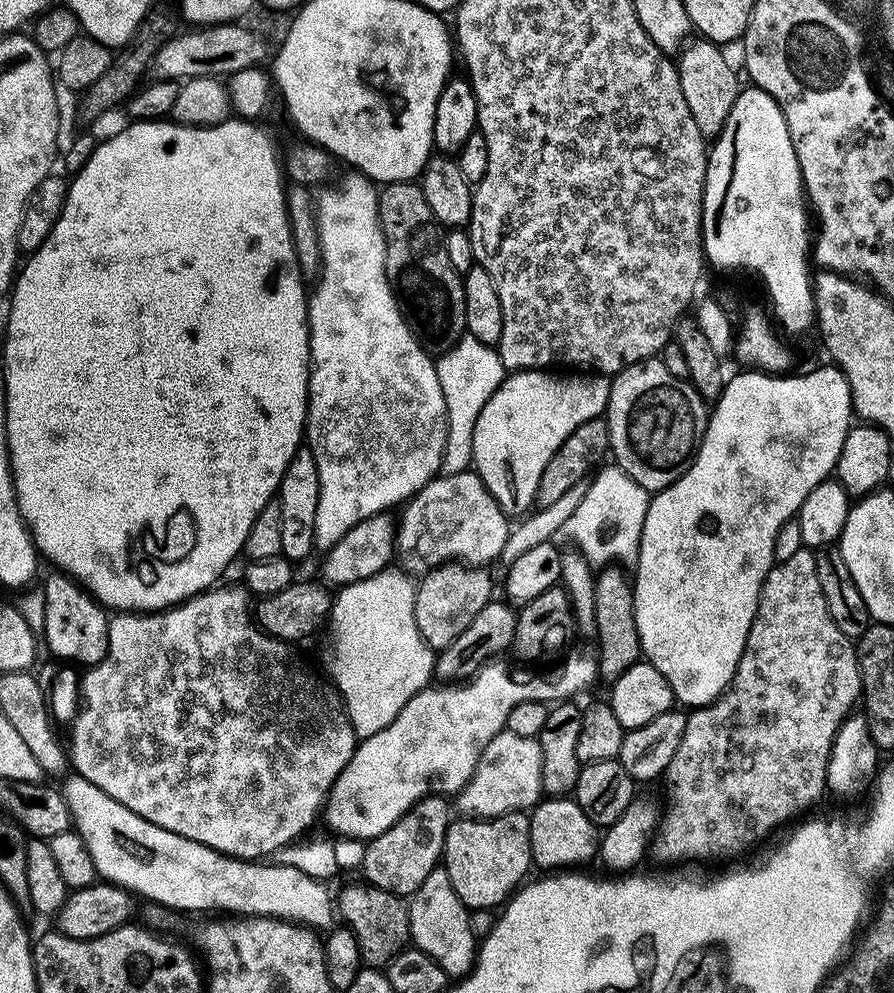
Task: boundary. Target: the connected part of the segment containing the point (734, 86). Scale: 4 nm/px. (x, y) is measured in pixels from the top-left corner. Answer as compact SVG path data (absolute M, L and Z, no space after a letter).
M689 39L680 49L676 64L682 98L686 98L686 106L690 106L690 114L694 114L694 122L698 122L698 130L702 130L705 138L715 138L722 130L730 114L730 106L734 106L742 87L742 81L739 80L741 77L734 70L730 70L720 49L721 45L714 44L711 40Z

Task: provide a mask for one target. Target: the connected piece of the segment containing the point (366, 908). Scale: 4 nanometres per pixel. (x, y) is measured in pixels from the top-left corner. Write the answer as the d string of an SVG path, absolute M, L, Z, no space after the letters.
M367 882L348 884L338 892L338 916L351 928L358 942L360 963L372 970L383 969L410 944L408 900L398 894L376 888Z

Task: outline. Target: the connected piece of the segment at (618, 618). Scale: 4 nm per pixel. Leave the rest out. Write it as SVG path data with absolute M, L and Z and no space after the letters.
M604 566L596 572L594 590L594 639L600 643L598 651L598 676L601 681L613 682L623 672L641 659L638 626L634 622L634 594L632 580L620 566Z

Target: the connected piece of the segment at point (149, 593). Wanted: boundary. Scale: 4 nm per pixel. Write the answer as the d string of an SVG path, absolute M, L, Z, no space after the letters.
M161 118L161 119L159 119L159 120L137 120L137 121L135 121L135 122L132 122L132 123L129 123L129 125L130 125L130 126L129 126L129 128L124 128L124 129L122 129L122 130L121 130L121 132L116 132L116 133L114 133L114 134L113 134L113 136L112 136L112 137L110 137L110 138L109 138L109 140L103 140L103 139L101 139L101 140L100 140L100 141L99 141L99 143L97 143L97 145L96 145L96 149L95 149L95 150L93 150L93 153L92 153L92 154L90 154L90 158L89 158L89 160L88 160L88 161L87 161L87 162L86 162L86 164L85 164L85 165L84 165L84 166L82 166L82 168L81 168L81 170L80 170L80 172L78 172L78 173L75 173L75 175L73 175L73 176L72 176L72 177L71 177L71 180L70 180L70 183L69 183L69 185L68 185L68 197L67 197L67 198L66 198L66 202L65 202L65 203L64 203L64 205L63 205L63 206L62 206L62 214L61 214L61 215L60 215L60 217L59 217L59 218L58 218L58 222L54 222L54 230L50 230L50 234L49 234L49 235L48 235L48 241L47 241L47 242L46 242L46 243L45 243L45 244L44 244L44 245L43 245L43 246L42 246L42 247L41 247L41 248L39 248L39 249L38 249L38 250L37 250L37 252L34 252L34 253L31 253L31 255L29 255L29 256L28 256L28 257L27 257L27 259L25 259L25 260L28 260L28 261L26 261L26 262L25 262L25 264L24 264L24 261L23 261L23 264L22 264L22 267L21 267L21 268L20 268L20 269L19 269L19 272L18 272L18 275L17 275L17 276L16 276L16 277L15 277L15 280L14 280L14 283L13 283L13 285L12 285L12 287L11 287L11 289L10 289L10 297L11 297L11 296L12 296L12 305L10 305L10 306L9 306L9 308L8 308L8 333L6 333L6 334L5 334L5 336L4 336L4 408L2 408L2 415L3 415L3 416L4 416L4 417L5 417L5 418L6 418L6 430L7 430L7 431L8 431L8 459L9 459L9 460L11 460L11 462L12 462L12 481L13 481L13 482L14 482L14 486L15 486L15 487L16 487L16 501L17 501L17 502L18 502L18 510L19 510L19 511L20 511L20 513L21 513L21 514L22 514L22 518L23 518L23 519L24 519L24 524L25 524L25 526L26 526L26 527L27 527L27 528L28 528L28 533L30 533L30 535L31 535L31 536L32 536L32 543L33 543L33 544L35 544L35 545L36 545L36 550L37 550L37 553L39 553L39 555L40 555L40 556L41 556L41 557L43 557L43 559L44 559L44 556L45 556L45 558L46 558L46 559L48 559L48 560L49 560L49 562L50 562L50 563L52 563L52 566L55 566L55 567L56 567L56 568L57 568L57 569L59 569L59 571L62 571L62 572L66 572L66 573L68 573L68 575L69 575L69 576L71 576L71 577L72 577L72 579L74 579L74 580L77 580L77 581L78 581L78 582L79 582L79 583L80 583L80 584L81 584L81 585L82 585L82 587L83 587L83 588L84 588L84 589L85 589L85 590L87 590L87 592L89 592L89 593L90 593L90 595L92 595L92 596L93 596L93 598L94 598L94 599L95 599L95 600L97 600L97 602L99 602L99 604L102 604L102 605L104 605L104 607L105 607L105 609L108 609L108 610L115 610L115 611L116 611L116 612L117 612L117 613L121 613L121 612L138 612L138 613L141 613L141 614L147 614L147 613L150 613L150 612L162 612L162 611L164 611L164 609L165 609L165 608L174 608L174 607L176 607L176 605L177 605L177 604L179 604L179 603L181 603L181 602L183 602L183 601L185 601L185 600L187 600L187 599L188 599L188 597L190 597L190 596L199 596L199 595L200 595L200 593L201 593L201 592L203 592L203 591L205 591L205 590L208 590L208 589L211 589L211 588L212 588L212 587L213 587L213 585L215 585L215 584L216 584L216 583L217 583L217 581L219 581L219 580L216 580L216 579L218 579L218 578L219 578L219 576L220 576L220 575L222 575L222 574L223 574L223 572L224 572L224 571L226 571L226 570L227 570L227 568L228 568L228 567L230 567L230 566L231 566L231 564L232 564L232 559L234 559L234 558L235 558L235 556L236 556L236 555L237 555L237 556L238 556L238 557L239 557L239 556L240 556L240 555L241 555L241 553L243 553L243 551L244 551L244 543L245 543L245 542L246 542L246 538L247 538L247 537L248 537L248 535L249 535L249 534L250 534L250 530L251 530L251 529L252 529L252 527L253 527L253 526L254 526L254 518L258 518L258 514L262 514L262 510L263 510L263 509L264 509L264 507L266 507L266 506L267 506L267 504L269 504L269 502L270 502L270 501L271 501L271 500L273 500L273 498L274 498L274 497L275 497L275 496L276 496L276 495L277 495L277 492L278 492L278 489L279 489L279 486L280 486L280 479L281 479L281 478L282 478L282 474L283 474L283 473L284 473L284 471L285 471L285 470L286 470L286 466L290 466L290 458L291 458L291 457L292 457L292 455L293 455L293 454L294 454L294 453L295 453L295 452L296 452L296 450L297 450L297 448L299 448L299 447L301 447L301 444L302 444L302 441L303 441L303 440L304 440L304 439L305 439L305 436L306 436L306 425L307 425L307 422L308 422L308 369L309 369L309 367L310 367L310 361L309 361L309 358L308 358L308 296L307 296L307 295L306 295L306 288L305 288L305 292L304 292L304 283L306 283L306 280L305 280L305 277L304 277L304 276L303 276L303 275L302 275L302 273L301 273L301 270L300 270L300 267L299 267L299 266L298 266L298 258L297 258L297 257L296 257L296 247L295 247L295 246L294 246L294 242L293 242L293 241L292 241L292 231L291 231L291 230L290 230L290 222L289 222L289 221L288 221L288 197L287 197L287 195L286 195L286 176L285 176L285 173L284 173L284 172L283 172L283 171L282 171L282 160L281 160L281 157L280 157L280 156L279 156L279 158L278 158L278 157L276 157L276 148L275 148L275 146L274 146L274 145L272 145L272 136L271 136L271 134L270 134L270 133L268 133L268 132L267 132L267 130L266 130L266 129L264 129L264 128L259 128L259 126L258 126L258 125L259 125L259 123L256 123L256 122L253 122L253 121L251 121L251 120L242 120L242 119L239 119L239 118L229 118L229 119L228 119L228 120L226 120L226 121L222 121L222 122L221 122L221 124L218 124L218 125L210 125L210 126L208 126L208 127L197 127L197 126L195 126L195 124L177 124L177 123L173 123L173 122L172 122L172 120L171 120L171 119L168 119L168 118Z

